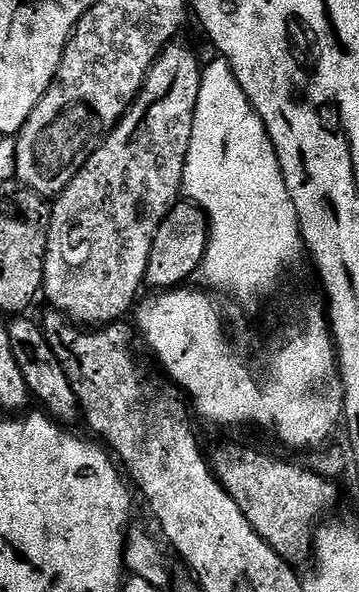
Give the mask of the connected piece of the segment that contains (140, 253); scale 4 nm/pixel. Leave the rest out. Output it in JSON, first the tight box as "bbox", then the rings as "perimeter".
{"bbox":[41,42,203,329],"perimeter":[[[182,42],[166,46],[146,74],[138,98],[122,114],[122,120],[114,126],[110,136],[94,150],[92,157],[88,157],[80,173],[76,173],[70,184],[56,196],[50,208],[41,294],[44,299],[46,295],[53,310],[83,328],[97,329],[107,323],[117,323],[125,320],[129,311],[131,314],[135,310],[138,290],[143,290],[146,282],[148,253],[152,253],[156,229],[179,202],[203,69],[197,53]]]}

